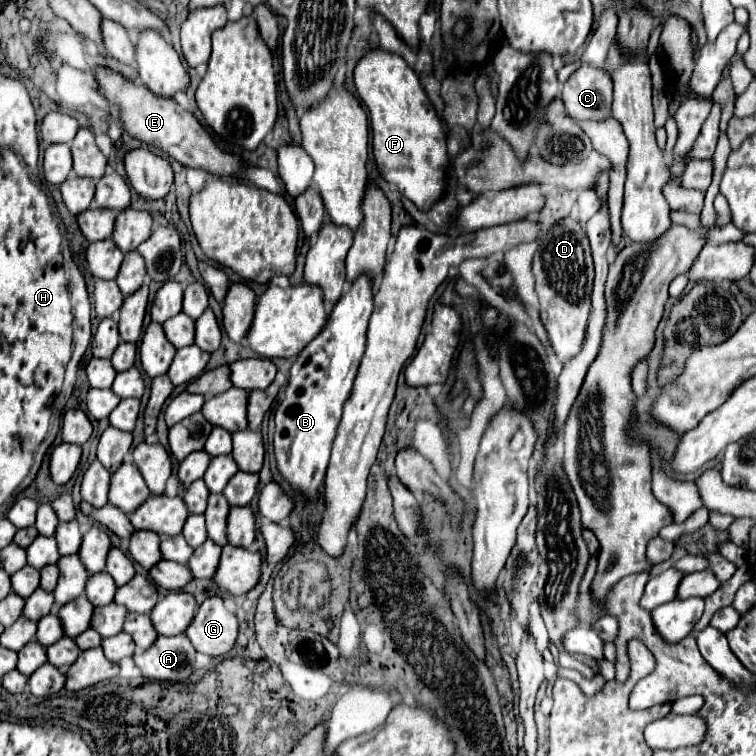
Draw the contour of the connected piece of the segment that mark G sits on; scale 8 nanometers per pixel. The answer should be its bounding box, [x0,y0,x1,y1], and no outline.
[185,597,237,655]

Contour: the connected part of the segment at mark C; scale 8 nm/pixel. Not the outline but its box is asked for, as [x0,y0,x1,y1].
[563,65,613,121]

